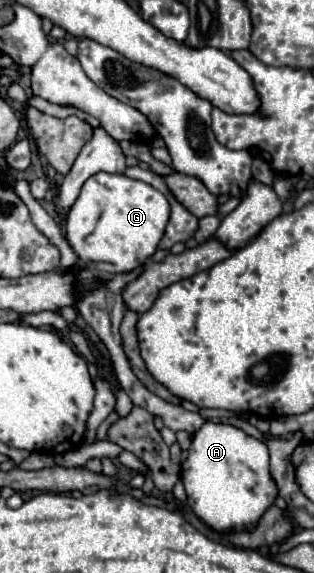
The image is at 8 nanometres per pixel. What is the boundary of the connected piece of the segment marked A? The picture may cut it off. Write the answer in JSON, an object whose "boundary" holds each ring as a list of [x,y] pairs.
{"boundary":[[[204,422],[202,428],[194,432],[188,458],[182,462],[182,482],[188,494],[188,506],[218,532],[256,526],[258,518],[278,496],[278,488],[270,478],[268,460],[266,442],[248,436],[232,424]]]}

